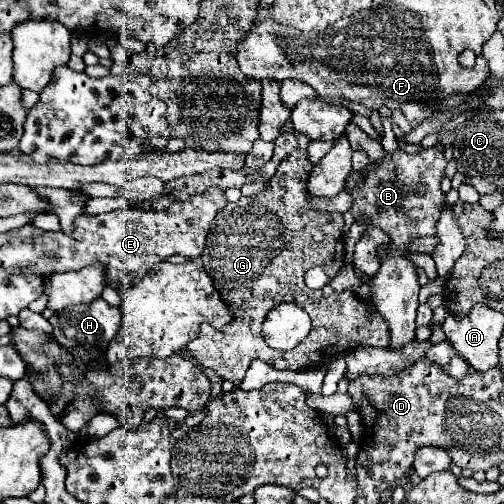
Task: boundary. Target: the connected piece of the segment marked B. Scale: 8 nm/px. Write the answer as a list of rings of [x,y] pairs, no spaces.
[[[435,144],[431,150],[415,154],[395,150],[385,152],[379,162],[369,164],[361,174],[351,172],[345,182],[345,192],[353,198],[351,214],[355,224],[365,222],[365,226],[379,226],[389,236],[389,244],[379,250],[381,268],[371,280],[371,292],[377,312],[389,324],[391,348],[401,348],[415,338],[415,310],[419,306],[417,294],[421,286],[417,282],[417,266],[407,254],[411,254],[413,240],[437,236],[437,220],[445,204],[445,192],[441,190],[445,166],[447,160],[443,144]]]

